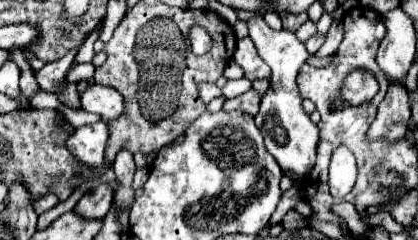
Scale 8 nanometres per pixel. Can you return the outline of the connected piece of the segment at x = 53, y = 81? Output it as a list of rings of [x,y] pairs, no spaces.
[[[72,49],[59,61],[46,64],[34,75],[42,90],[55,93],[59,101],[65,105],[73,105],[75,109],[81,109],[77,85],[68,83],[65,78],[77,52],[78,49]]]

